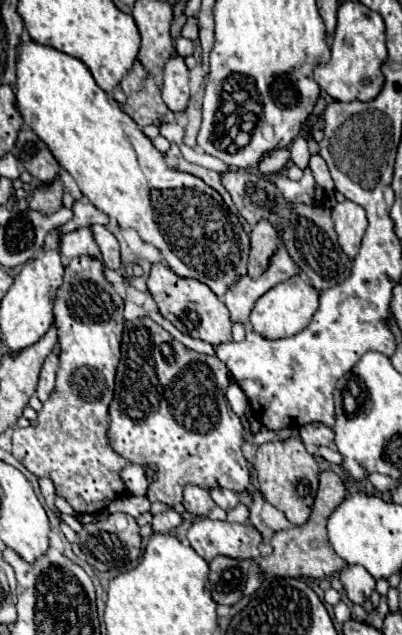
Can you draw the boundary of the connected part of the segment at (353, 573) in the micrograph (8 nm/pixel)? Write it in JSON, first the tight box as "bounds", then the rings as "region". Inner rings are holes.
{"bounds":[340,567,376,605],"region":[[[346,567],[340,571],[340,581],[346,587],[346,595],[354,605],[362,605],[374,591],[376,581],[364,567]]]}

